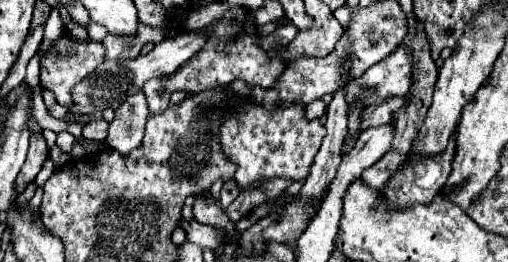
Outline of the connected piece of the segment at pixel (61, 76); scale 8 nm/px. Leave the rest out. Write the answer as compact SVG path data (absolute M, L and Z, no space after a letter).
M79 42L75 48L75 54L71 58L57 58L55 48L47 52L47 56L41 62L41 86L51 90L57 98L57 102L65 108L73 106L73 88L91 76L97 66L105 60L105 50L101 42Z

